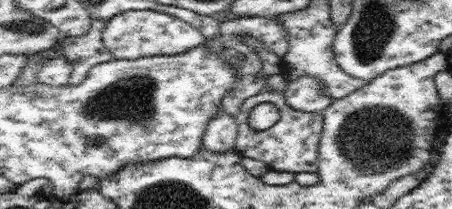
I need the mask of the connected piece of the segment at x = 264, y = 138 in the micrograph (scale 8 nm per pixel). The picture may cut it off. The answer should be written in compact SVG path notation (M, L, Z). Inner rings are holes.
M265 89L253 97L247 98L236 115L238 132L235 140L235 152L243 158L264 161L277 171L303 173L318 171L318 150L323 129L322 112L299 111L293 109L281 92ZM260 103L272 103L280 113L279 121L265 131L255 131L248 122L251 109Z

